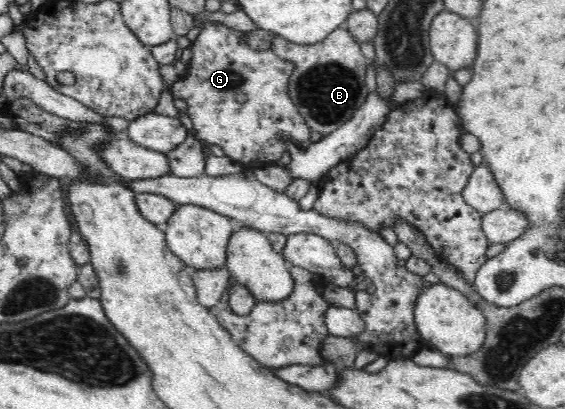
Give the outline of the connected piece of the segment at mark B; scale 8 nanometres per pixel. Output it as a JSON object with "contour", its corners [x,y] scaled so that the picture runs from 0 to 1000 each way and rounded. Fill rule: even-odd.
{"contour":[[[609,66],[588,71],[572,98],[547,110],[524,108],[496,86],[481,86],[478,122],[520,166],[517,191],[510,191],[508,240],[531,271],[542,308],[572,333],[588,328],[616,298],[651,235],[648,161],[653,149],[641,132],[637,110]]]}

